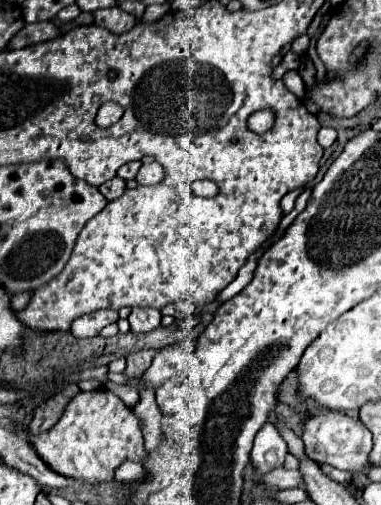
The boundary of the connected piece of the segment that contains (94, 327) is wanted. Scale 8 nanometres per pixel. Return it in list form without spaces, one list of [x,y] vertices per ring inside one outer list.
[[[97,310],[97,312],[91,312],[91,314],[85,314],[77,320],[71,322],[71,334],[75,338],[93,338],[97,336],[107,324],[111,322],[117,322],[119,316],[117,312],[113,310]]]

